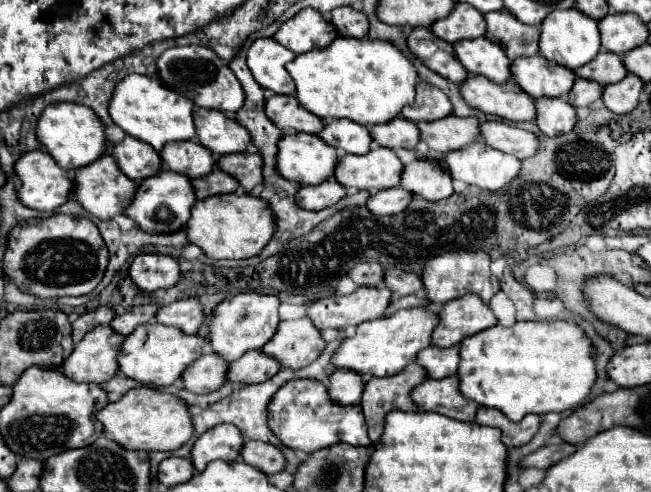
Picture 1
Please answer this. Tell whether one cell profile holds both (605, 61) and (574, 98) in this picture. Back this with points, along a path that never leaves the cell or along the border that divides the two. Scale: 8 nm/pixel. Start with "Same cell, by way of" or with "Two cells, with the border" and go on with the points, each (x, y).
Two cells, with the border (577, 77), (598, 81), (598, 84), (603, 84), (605, 87)

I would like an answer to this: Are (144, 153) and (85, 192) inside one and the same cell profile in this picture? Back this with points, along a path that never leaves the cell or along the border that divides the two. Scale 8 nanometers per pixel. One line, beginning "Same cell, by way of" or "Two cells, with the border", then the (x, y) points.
Two cells, with the border (111, 153), (116, 159), (120, 170), (125, 172), (128, 178), (139, 183)

